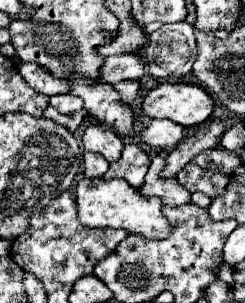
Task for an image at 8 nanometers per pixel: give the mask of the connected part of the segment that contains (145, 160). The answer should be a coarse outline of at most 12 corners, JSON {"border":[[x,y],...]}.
{"border":[[126,145],[104,179],[124,179],[132,189],[144,185],[150,157]]}

